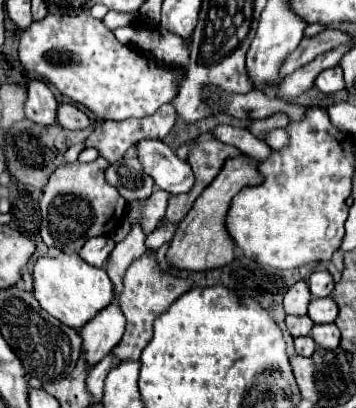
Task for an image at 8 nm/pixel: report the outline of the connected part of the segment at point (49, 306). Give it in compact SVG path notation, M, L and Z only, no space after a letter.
M95 237L81 247L79 255L61 253L55 259L53 257L37 259L33 267L33 281L35 281L33 295L39 301L39 305L49 315L57 317L61 323L73 329L81 329L85 323L89 323L113 299L113 283L107 271L101 269L113 247L115 241L111 237Z

